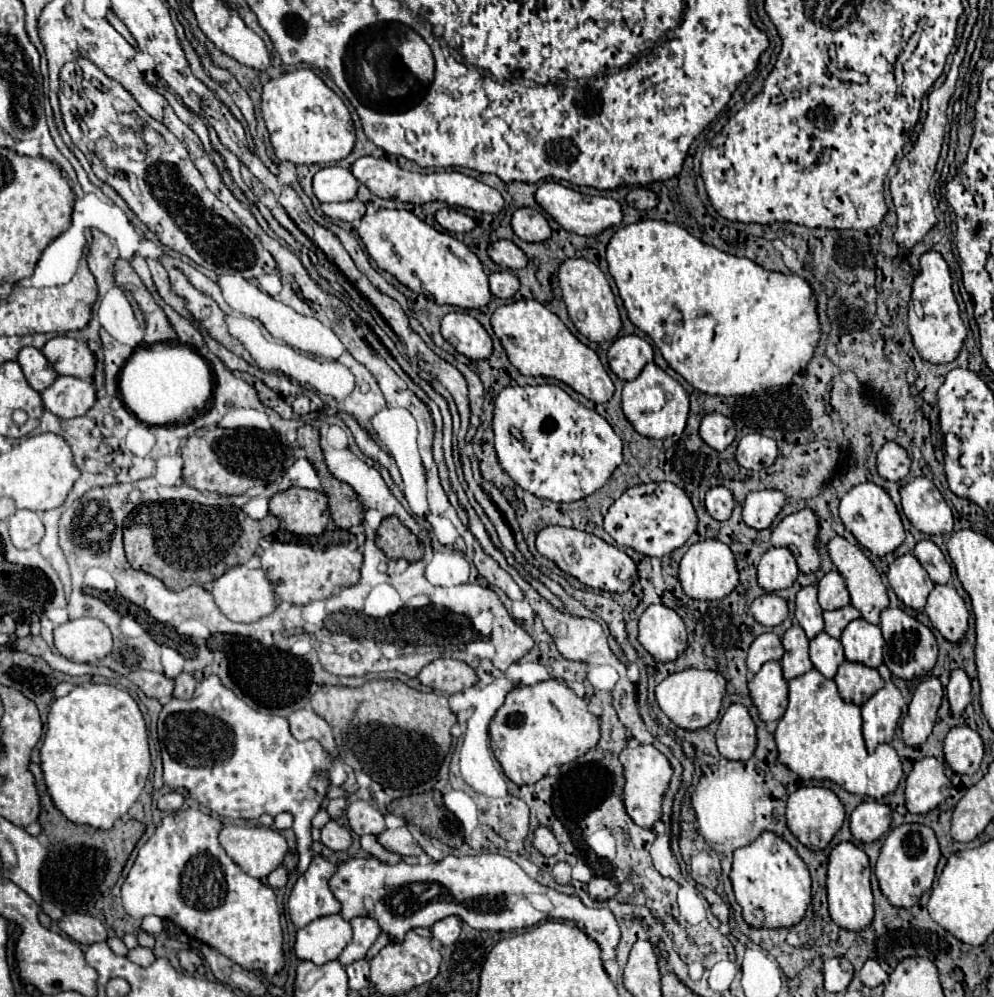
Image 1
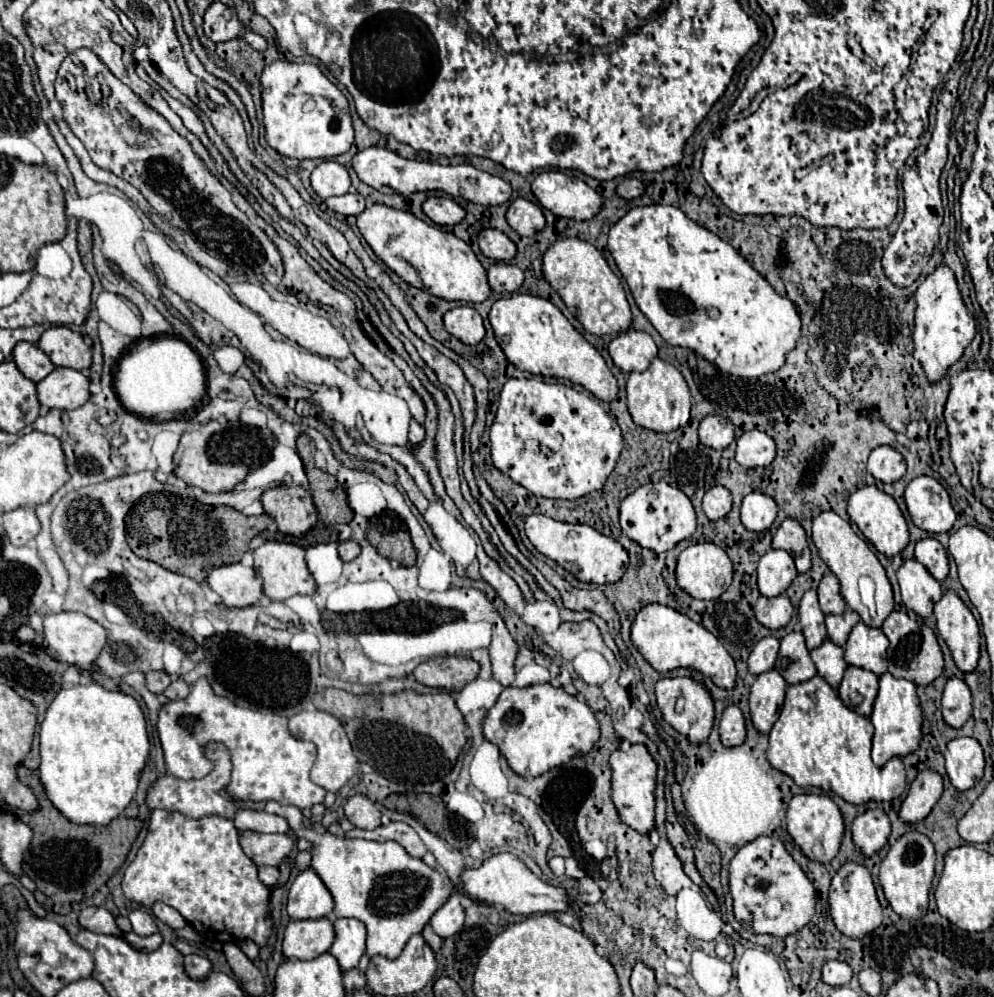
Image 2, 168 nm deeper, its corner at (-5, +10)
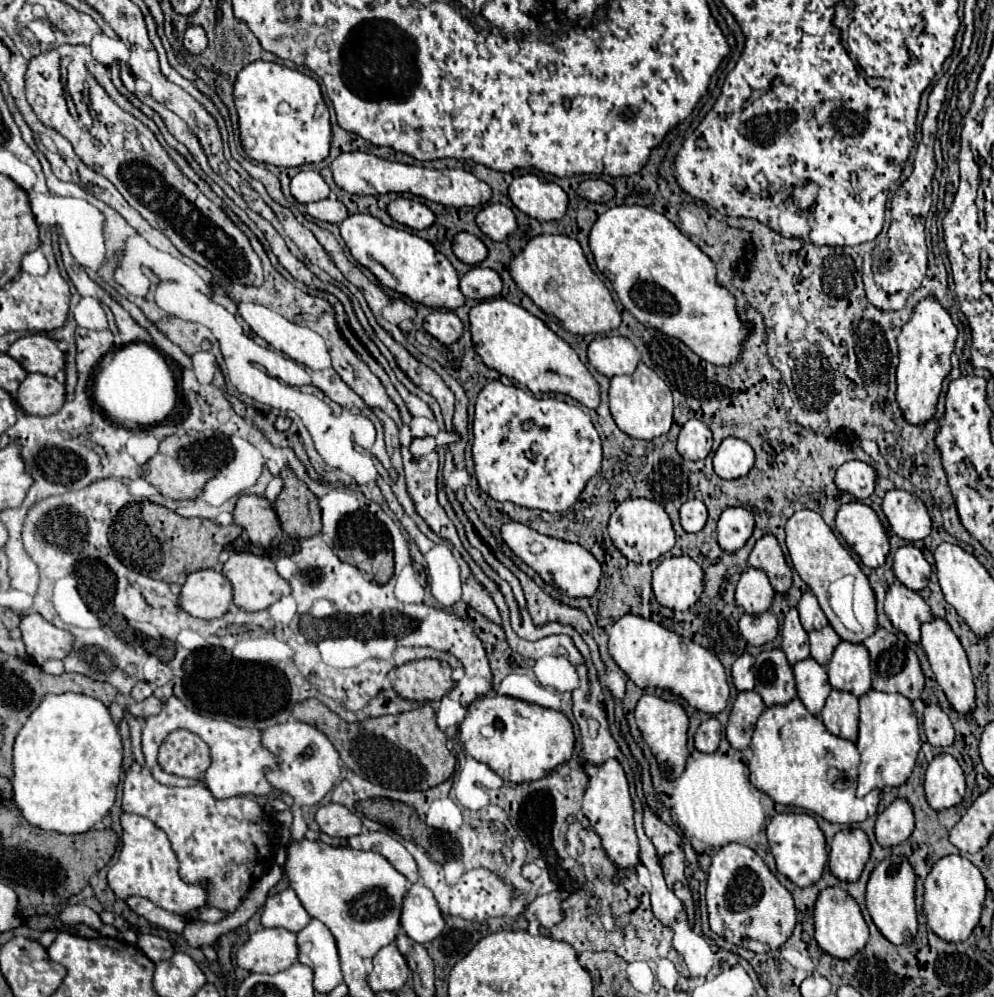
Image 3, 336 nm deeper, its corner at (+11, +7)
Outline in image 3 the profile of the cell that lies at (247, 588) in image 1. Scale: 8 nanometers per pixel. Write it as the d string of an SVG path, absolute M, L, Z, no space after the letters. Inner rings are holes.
M204 569L186 577L180 591L180 607L198 619L222 617L232 605L232 585L220 571Z

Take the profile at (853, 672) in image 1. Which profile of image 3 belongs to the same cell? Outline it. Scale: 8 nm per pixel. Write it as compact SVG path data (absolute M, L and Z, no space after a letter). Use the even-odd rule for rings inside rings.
M832 691L824 709L822 723L828 733L856 743L858 739L858 699L846 691Z

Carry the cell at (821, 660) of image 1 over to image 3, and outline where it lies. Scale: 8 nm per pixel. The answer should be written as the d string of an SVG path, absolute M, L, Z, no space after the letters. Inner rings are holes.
M808 657L794 665L794 677L796 677L798 699L812 715L818 717L832 691L826 669L820 667L812 657Z

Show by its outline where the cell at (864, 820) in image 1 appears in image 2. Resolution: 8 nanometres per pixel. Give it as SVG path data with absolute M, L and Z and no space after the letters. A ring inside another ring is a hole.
M882 808L866 810L864 814L854 818L852 824L852 838L854 844L866 854L878 852L890 836L890 818Z

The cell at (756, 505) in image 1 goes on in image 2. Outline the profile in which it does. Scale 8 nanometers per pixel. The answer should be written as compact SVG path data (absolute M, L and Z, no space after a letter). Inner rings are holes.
M750 492L742 500L742 524L748 530L762 532L772 526L778 514L778 504L772 496L764 492Z

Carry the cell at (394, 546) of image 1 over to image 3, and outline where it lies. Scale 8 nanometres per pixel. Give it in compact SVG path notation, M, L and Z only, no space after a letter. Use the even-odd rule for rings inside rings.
M356 511L348 517L344 517L338 523L336 537L332 541L332 549L338 555L340 561L350 563L358 567L360 571L368 573L374 583L384 585L394 575L394 555L392 555L392 537L388 535L388 529L384 523L380 523L372 513L368 511Z

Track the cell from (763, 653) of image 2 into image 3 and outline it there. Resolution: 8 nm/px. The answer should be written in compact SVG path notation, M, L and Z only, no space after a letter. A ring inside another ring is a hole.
M744 653L732 665L732 681L738 691L752 691L754 689L754 657Z

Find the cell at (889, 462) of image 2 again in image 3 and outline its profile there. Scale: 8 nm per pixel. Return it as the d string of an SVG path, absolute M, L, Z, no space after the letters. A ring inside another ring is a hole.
M862 461L844 463L834 477L834 485L844 493L854 495L856 499L870 497L874 493L874 483L876 483L876 471Z

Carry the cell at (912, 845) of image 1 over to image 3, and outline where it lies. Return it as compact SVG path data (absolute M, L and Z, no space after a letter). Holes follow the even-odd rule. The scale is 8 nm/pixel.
M886 857L870 875L866 887L866 909L878 931L892 943L904 945L916 937L916 905L914 905L914 871L904 857Z

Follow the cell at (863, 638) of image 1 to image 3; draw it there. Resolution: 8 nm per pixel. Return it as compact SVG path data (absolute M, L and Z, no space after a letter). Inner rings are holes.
M840 643L832 655L832 661L826 665L830 685L836 691L848 691L856 697L862 697L864 693L870 691L870 655L864 645L854 645L854 643Z

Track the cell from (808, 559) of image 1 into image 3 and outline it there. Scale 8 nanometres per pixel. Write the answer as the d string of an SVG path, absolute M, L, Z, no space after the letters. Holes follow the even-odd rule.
M764 535L760 541L756 541L748 563L750 567L756 567L768 575L776 593L786 593L790 589L792 571L786 565L784 553L774 535Z

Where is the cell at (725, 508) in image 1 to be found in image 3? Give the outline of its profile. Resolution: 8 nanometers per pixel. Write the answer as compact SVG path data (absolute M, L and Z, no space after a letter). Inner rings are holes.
M686 501L680 507L680 523L684 527L686 533L698 533L708 519L708 511L706 505L702 501Z

